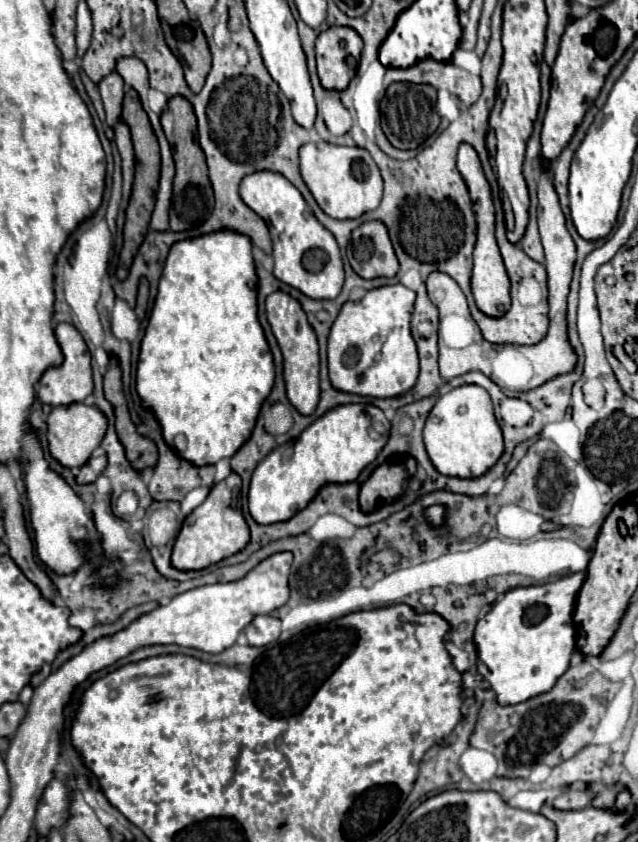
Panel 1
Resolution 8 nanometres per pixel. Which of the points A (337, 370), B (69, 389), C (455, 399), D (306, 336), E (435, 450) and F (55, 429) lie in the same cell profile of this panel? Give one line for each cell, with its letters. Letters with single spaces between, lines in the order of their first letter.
A
B
C E
D
F

